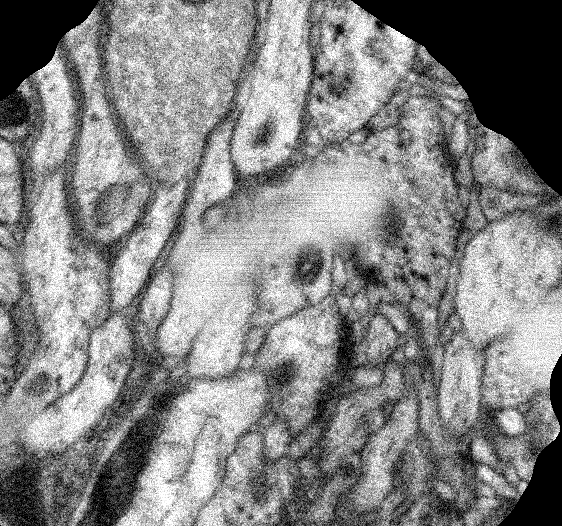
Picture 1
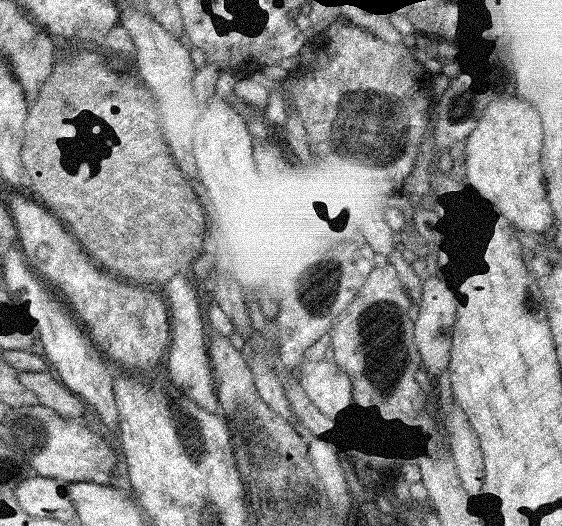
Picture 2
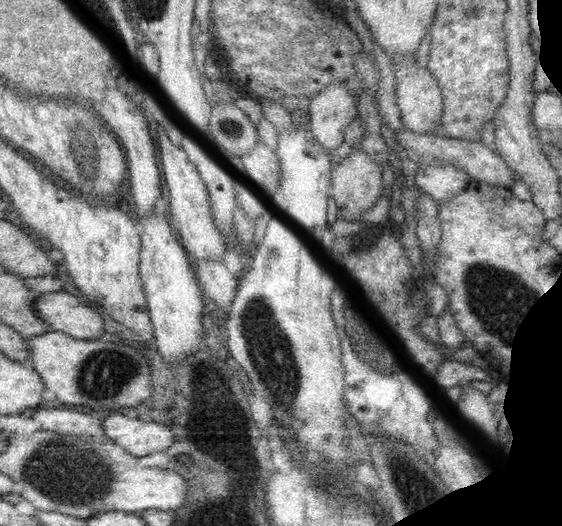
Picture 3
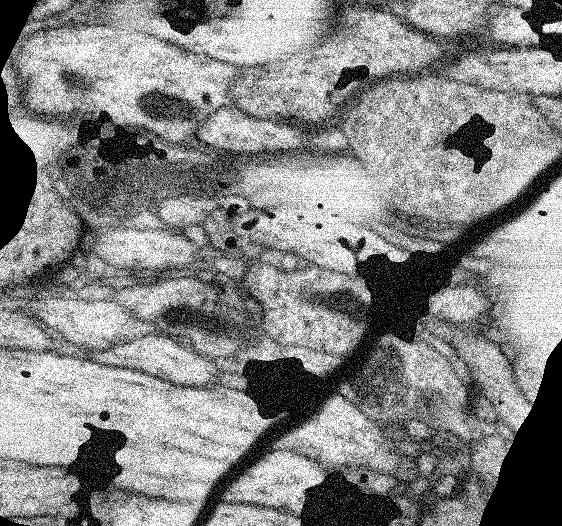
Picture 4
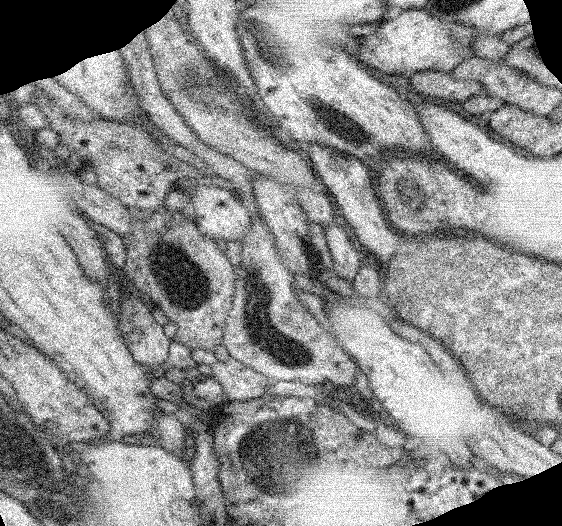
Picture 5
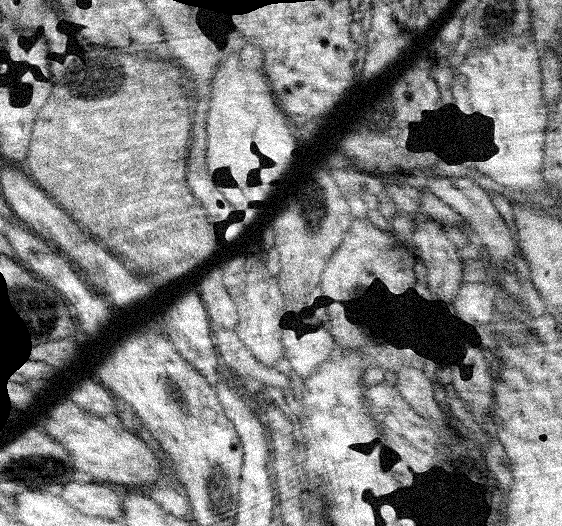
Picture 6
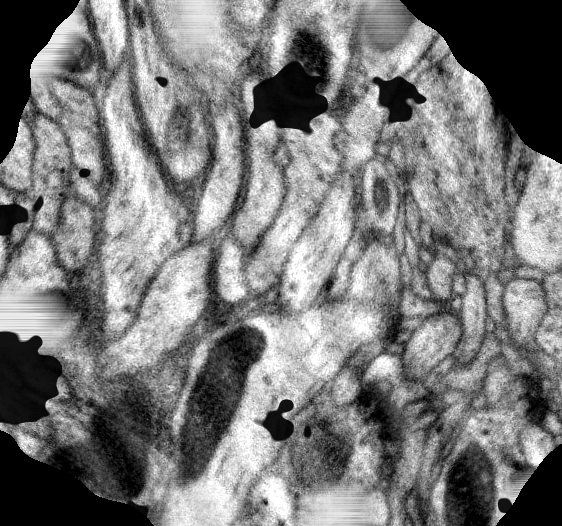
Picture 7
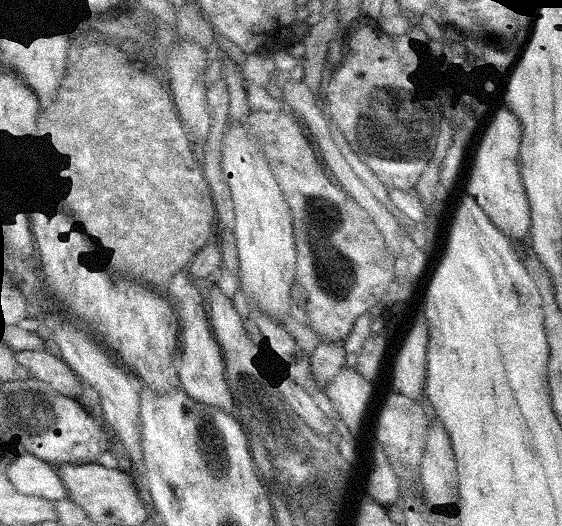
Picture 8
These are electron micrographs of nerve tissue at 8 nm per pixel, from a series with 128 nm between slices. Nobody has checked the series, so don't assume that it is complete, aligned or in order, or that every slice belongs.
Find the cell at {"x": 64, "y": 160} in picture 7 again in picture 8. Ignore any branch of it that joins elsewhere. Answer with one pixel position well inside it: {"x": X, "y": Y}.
{"x": 0, "y": 359}

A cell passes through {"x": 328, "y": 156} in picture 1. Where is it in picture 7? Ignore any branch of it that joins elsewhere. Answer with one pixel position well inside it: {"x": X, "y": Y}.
{"x": 453, "y": 145}

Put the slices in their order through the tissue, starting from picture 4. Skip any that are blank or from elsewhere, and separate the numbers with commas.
4, 8, 2, 5, 6, 1, 7, 3

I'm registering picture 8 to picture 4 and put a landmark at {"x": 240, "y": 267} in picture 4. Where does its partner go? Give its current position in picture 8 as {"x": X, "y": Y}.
{"x": 336, "y": 349}

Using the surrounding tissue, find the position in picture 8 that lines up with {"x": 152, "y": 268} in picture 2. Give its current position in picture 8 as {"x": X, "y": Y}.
{"x": 163, "y": 250}

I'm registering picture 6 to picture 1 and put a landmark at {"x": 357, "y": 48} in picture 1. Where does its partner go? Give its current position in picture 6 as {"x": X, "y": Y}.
{"x": 303, "y": 20}

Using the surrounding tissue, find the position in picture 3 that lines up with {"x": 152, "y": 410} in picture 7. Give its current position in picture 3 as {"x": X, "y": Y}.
{"x": 230, "y": 412}

